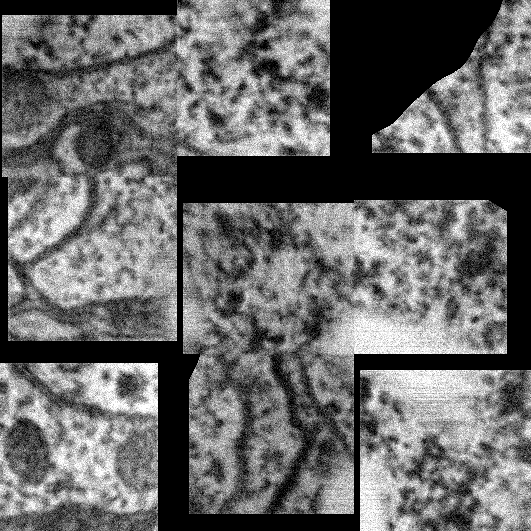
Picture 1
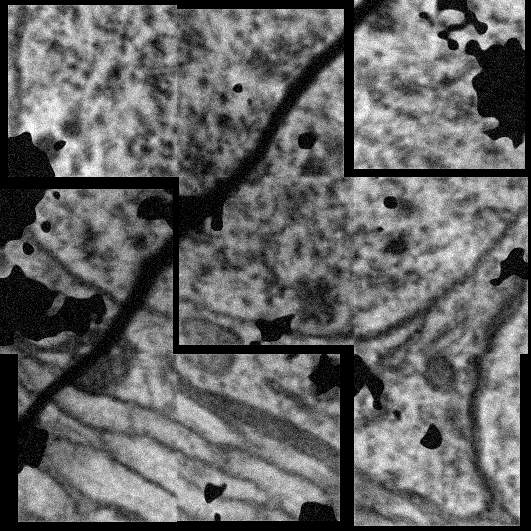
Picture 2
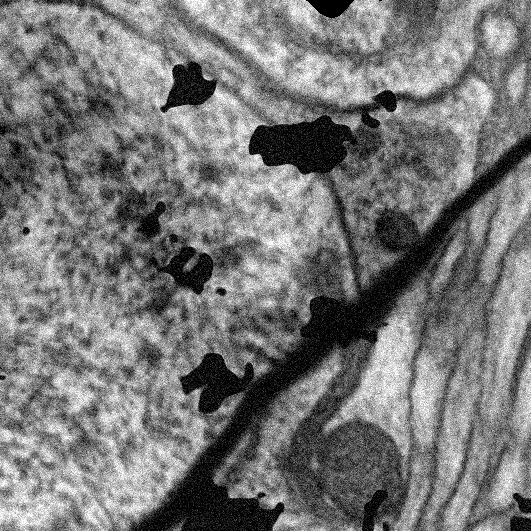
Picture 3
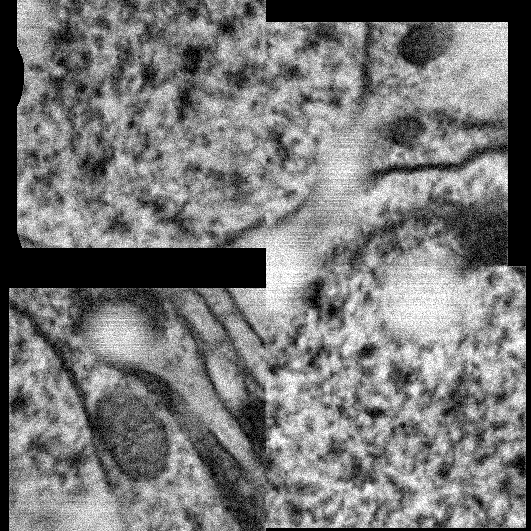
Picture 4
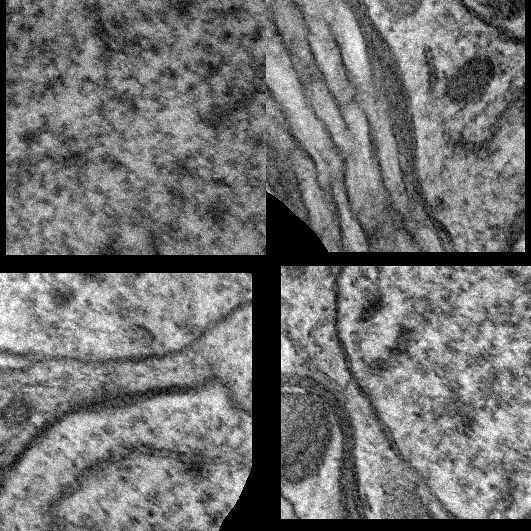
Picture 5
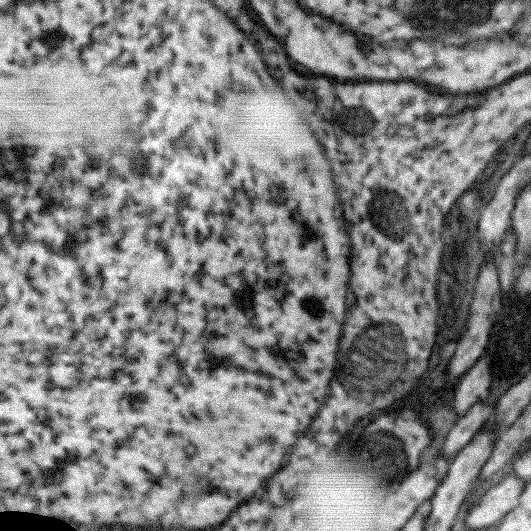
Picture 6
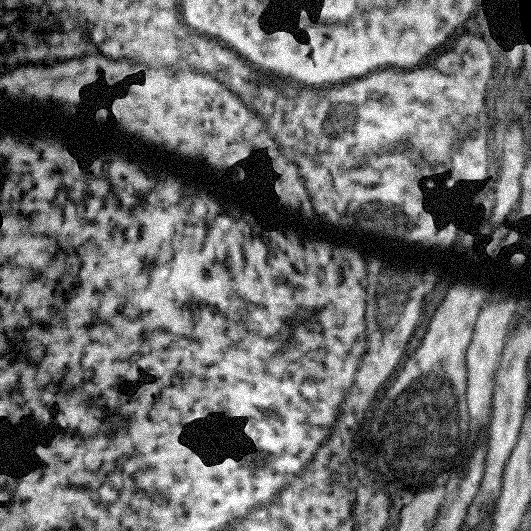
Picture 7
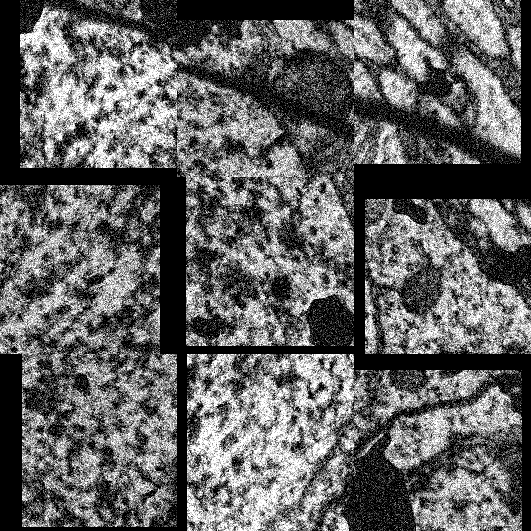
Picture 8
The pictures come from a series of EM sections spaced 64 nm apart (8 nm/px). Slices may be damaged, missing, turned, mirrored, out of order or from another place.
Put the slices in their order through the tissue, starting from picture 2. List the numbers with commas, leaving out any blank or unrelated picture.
2, 5, 7, 3, 8, 4, 6, 1

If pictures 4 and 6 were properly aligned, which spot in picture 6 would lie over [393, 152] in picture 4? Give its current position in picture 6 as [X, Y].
[344, 97]

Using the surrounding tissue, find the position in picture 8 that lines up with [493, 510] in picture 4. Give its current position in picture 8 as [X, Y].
[233, 261]

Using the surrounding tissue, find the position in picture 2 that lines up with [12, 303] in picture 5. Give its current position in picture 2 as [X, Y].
[363, 285]

